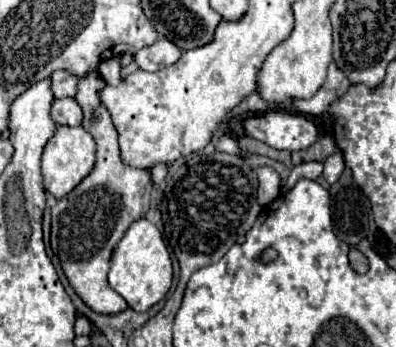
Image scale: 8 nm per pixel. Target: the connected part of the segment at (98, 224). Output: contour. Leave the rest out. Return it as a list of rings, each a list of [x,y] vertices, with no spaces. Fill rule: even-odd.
[[[91,72],[79,82],[79,90],[75,100],[83,110],[81,126],[93,134],[97,142],[97,162],[93,172],[65,198],[57,200],[51,208],[51,250],[57,254],[59,264],[77,292],[77,296],[95,312],[99,314],[117,314],[127,310],[127,302],[109,286],[109,260],[113,248],[119,244],[127,228],[143,218],[149,210],[149,196],[151,196],[151,176],[149,170],[129,168],[121,162],[117,132],[111,124],[107,110],[101,106],[97,92],[105,86],[105,80],[99,72]],[[115,206],[115,208],[113,208]],[[117,210],[115,224],[111,228],[111,216]]]

